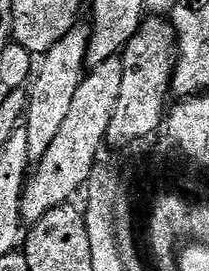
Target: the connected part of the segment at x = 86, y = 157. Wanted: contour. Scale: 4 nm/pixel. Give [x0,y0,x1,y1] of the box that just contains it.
[20,56,123,224]

